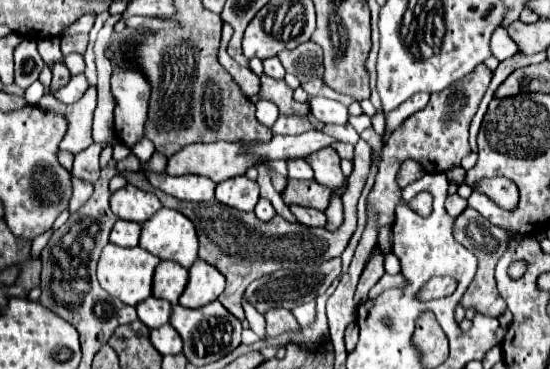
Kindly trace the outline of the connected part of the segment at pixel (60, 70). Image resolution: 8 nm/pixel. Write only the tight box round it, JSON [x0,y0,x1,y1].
[49,63,71,93]

